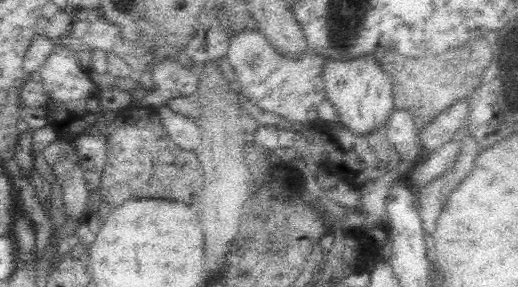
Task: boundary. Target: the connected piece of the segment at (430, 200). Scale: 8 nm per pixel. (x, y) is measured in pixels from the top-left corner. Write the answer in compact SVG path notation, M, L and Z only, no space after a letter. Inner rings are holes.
M463 134L459 144L461 155L455 165L436 180L436 183L429 181L425 187L416 190L418 216L422 221L424 234L431 235L434 232L436 221L441 215L449 193L453 191L453 187L460 184L459 181L465 175L469 175L475 157L481 150L470 135Z

